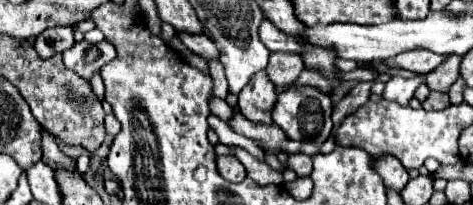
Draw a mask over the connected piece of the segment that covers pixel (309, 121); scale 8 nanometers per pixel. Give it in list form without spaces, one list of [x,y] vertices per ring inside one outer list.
[[[289,86],[285,92],[277,96],[277,102],[273,106],[273,122],[279,124],[291,140],[303,140],[303,142],[325,142],[331,134],[331,98],[321,92],[315,86]]]

